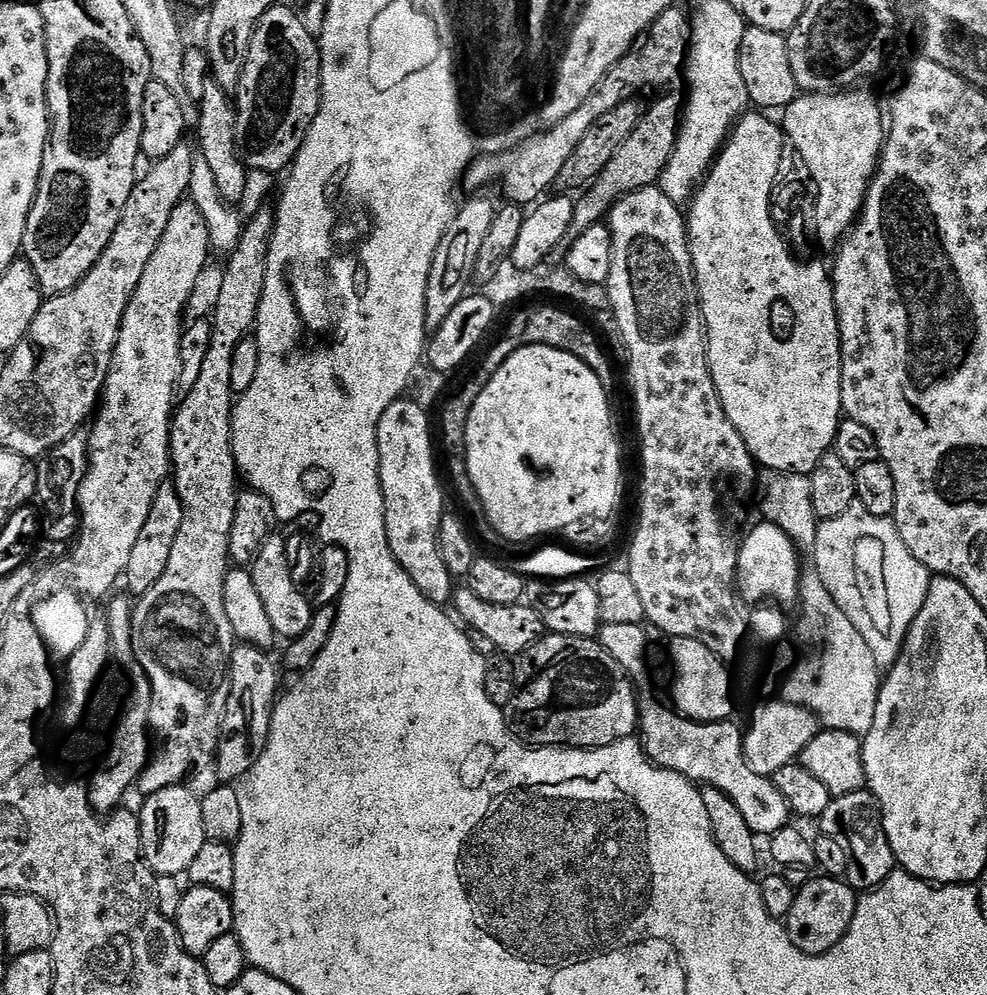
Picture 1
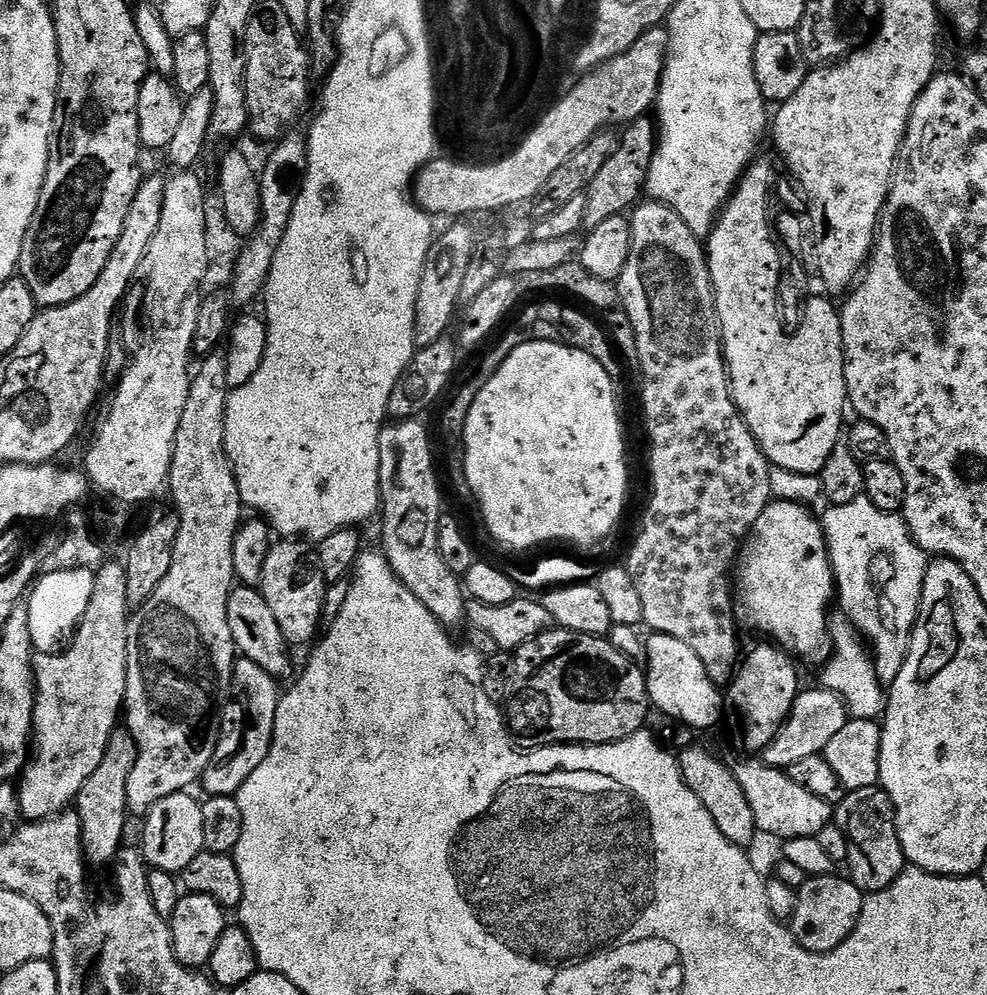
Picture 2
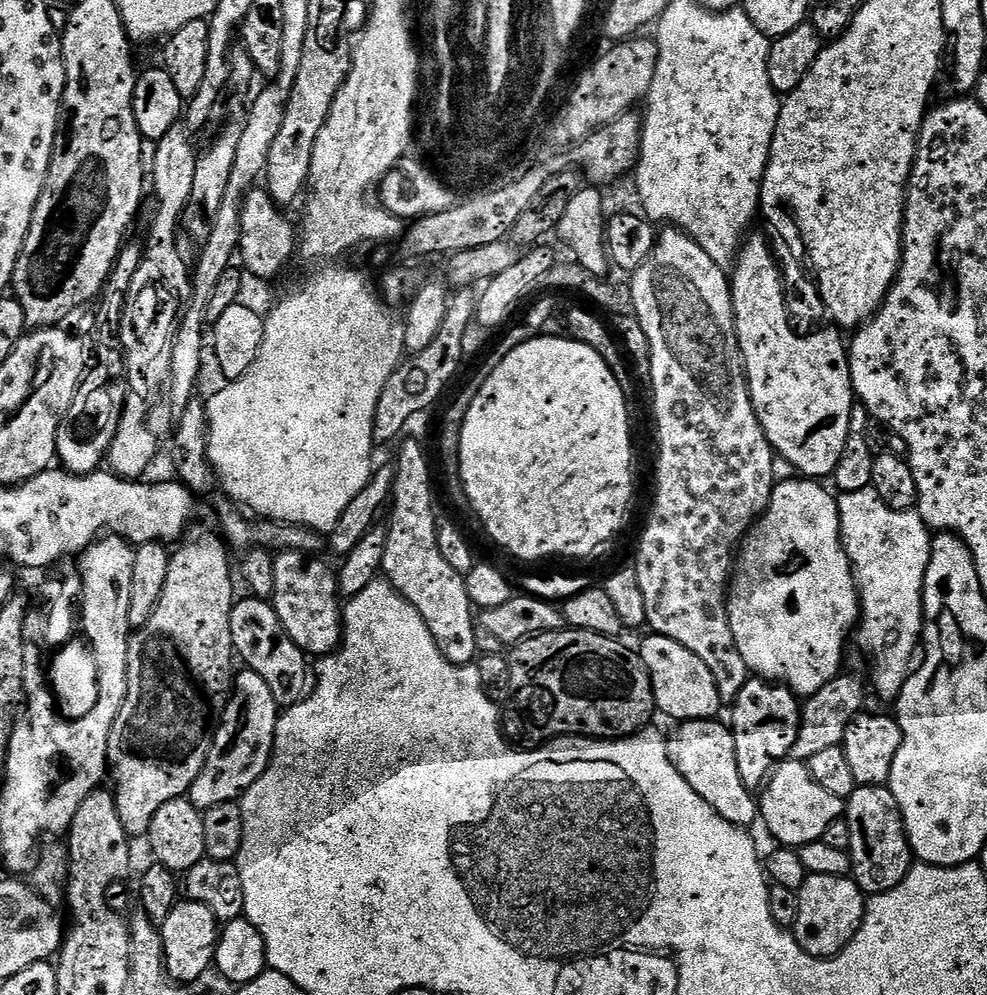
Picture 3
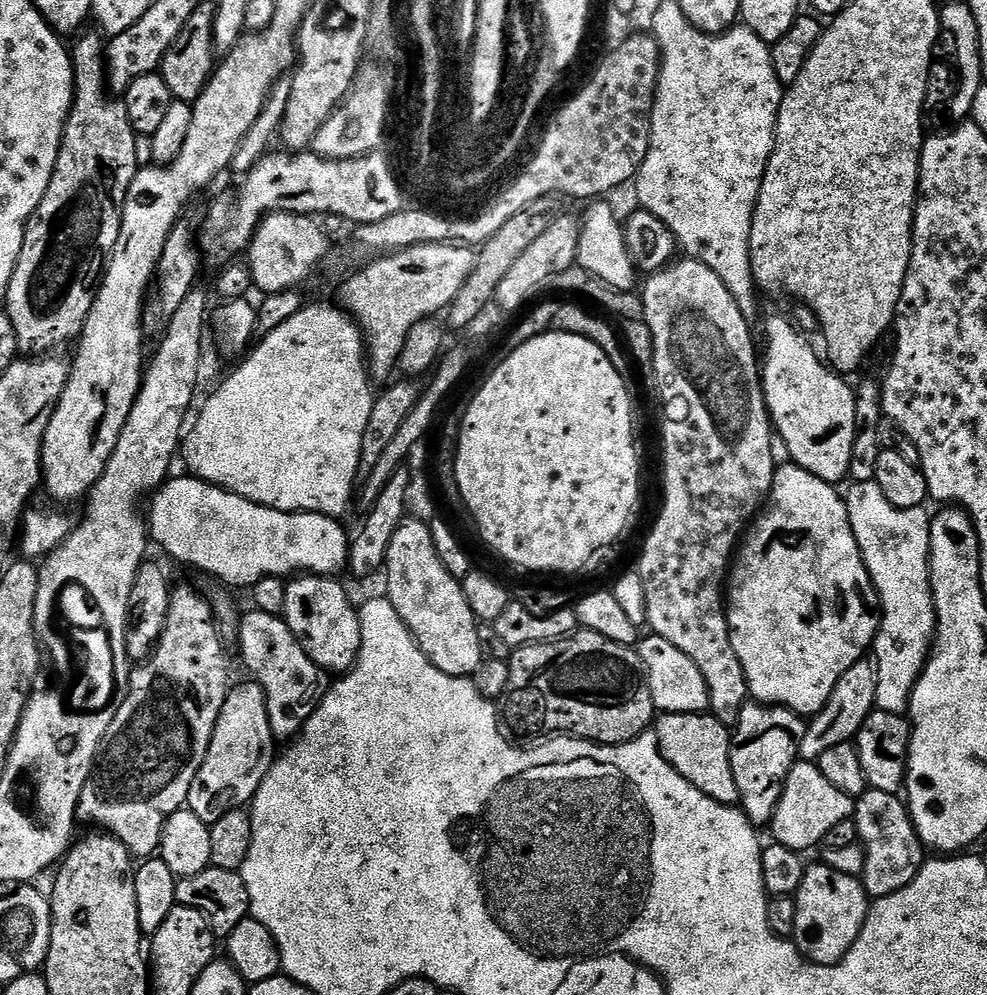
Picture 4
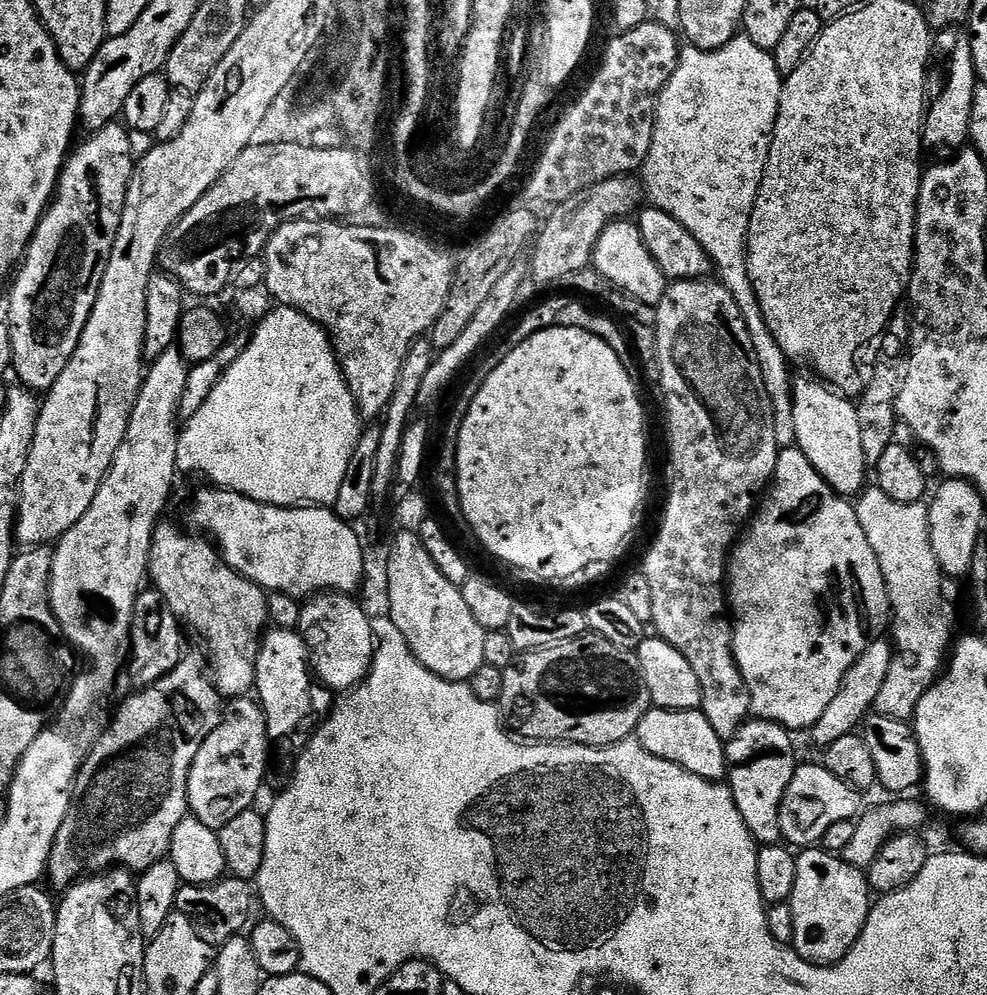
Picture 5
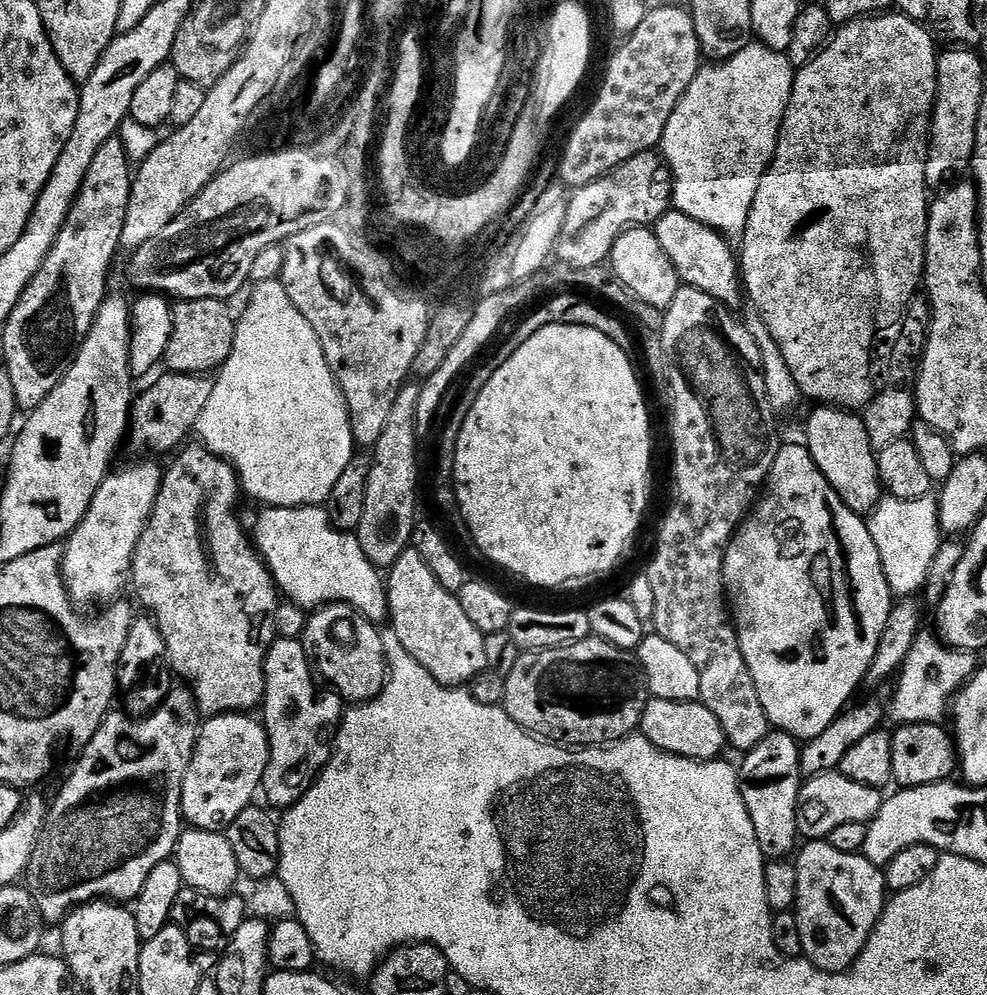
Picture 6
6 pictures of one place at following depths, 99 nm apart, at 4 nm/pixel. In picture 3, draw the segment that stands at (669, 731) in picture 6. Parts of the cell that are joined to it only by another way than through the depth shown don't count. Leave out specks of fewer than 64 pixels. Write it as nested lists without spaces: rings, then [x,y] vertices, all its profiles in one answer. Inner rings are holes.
[[[719,719],[683,721],[677,727],[680,729],[670,736],[670,755],[690,790],[710,802],[710,810],[722,814],[726,822],[748,830],[752,823],[757,823],[758,800],[742,782],[742,774],[738,774],[738,754],[731,727],[720,723]]]

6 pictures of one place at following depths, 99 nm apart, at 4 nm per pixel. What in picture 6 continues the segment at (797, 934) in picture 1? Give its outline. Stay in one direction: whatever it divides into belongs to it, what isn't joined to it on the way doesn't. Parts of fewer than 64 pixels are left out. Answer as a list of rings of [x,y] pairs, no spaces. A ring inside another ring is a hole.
[[[827,839],[807,841],[795,853],[794,863],[798,870],[798,898],[794,911],[802,934],[804,956],[822,972],[846,972],[863,954],[870,934],[884,913],[886,889],[883,871],[875,868],[862,854],[842,854],[842,850],[834,850]]]

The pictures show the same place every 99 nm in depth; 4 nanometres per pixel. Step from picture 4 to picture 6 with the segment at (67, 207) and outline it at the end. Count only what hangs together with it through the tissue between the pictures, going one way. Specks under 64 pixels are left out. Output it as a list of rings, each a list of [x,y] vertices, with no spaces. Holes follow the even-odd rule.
[[[113,138],[94,154],[94,162],[90,162],[90,170],[86,170],[84,189],[72,203],[70,214],[50,250],[46,254],[46,262],[42,262],[42,270],[34,274],[30,286],[22,294],[14,314],[2,326],[4,332],[4,360],[3,367],[8,369],[10,383],[14,386],[14,398],[17,409],[21,413],[30,414],[60,385],[62,378],[68,372],[80,345],[87,338],[92,324],[96,320],[98,310],[102,306],[108,288],[108,267],[116,256],[116,251],[121,251],[120,235],[126,226],[126,210],[132,193],[134,179],[133,169],[124,152],[122,142]]]

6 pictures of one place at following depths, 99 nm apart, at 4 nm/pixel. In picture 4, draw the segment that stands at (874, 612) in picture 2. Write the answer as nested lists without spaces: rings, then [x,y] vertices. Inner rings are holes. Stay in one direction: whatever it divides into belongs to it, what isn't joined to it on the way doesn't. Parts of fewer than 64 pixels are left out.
[[[875,480],[855,482],[851,487],[846,492],[850,526],[880,599],[880,629],[871,646],[871,651],[876,652],[874,663],[878,674],[876,708],[904,716],[936,635],[936,607],[928,576],[930,512],[927,507],[902,510],[890,506]]]

